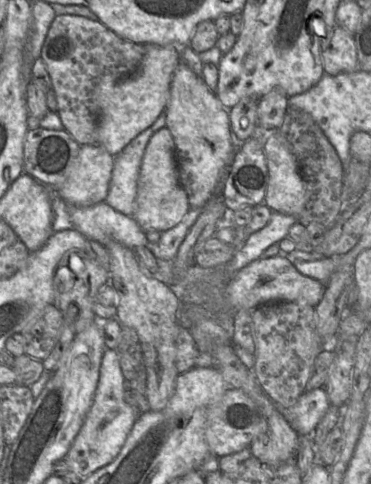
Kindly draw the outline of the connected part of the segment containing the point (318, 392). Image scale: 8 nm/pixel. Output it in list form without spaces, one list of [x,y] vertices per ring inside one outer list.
[[[315,388],[305,391],[294,405],[284,409],[283,416],[299,435],[309,436],[330,406],[325,388]]]

